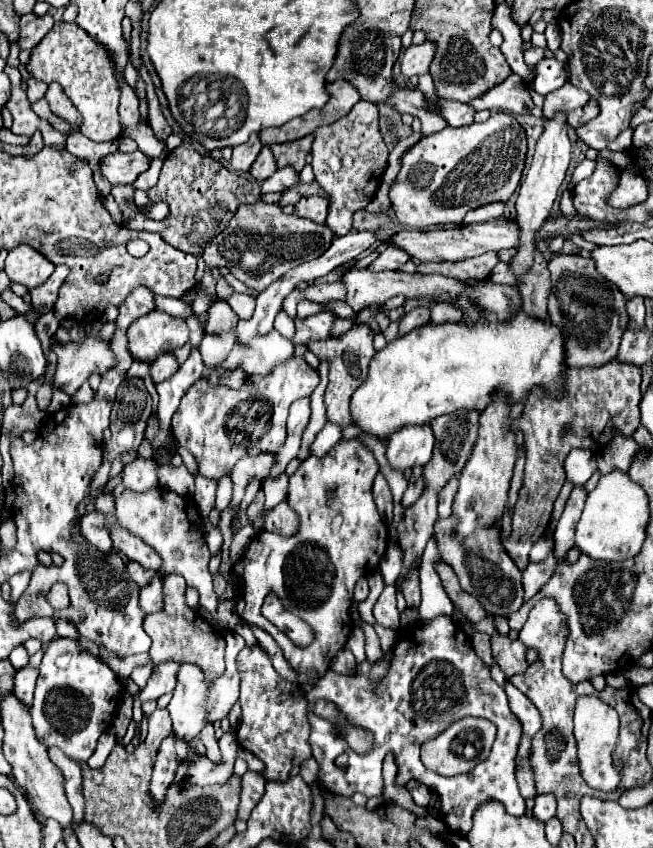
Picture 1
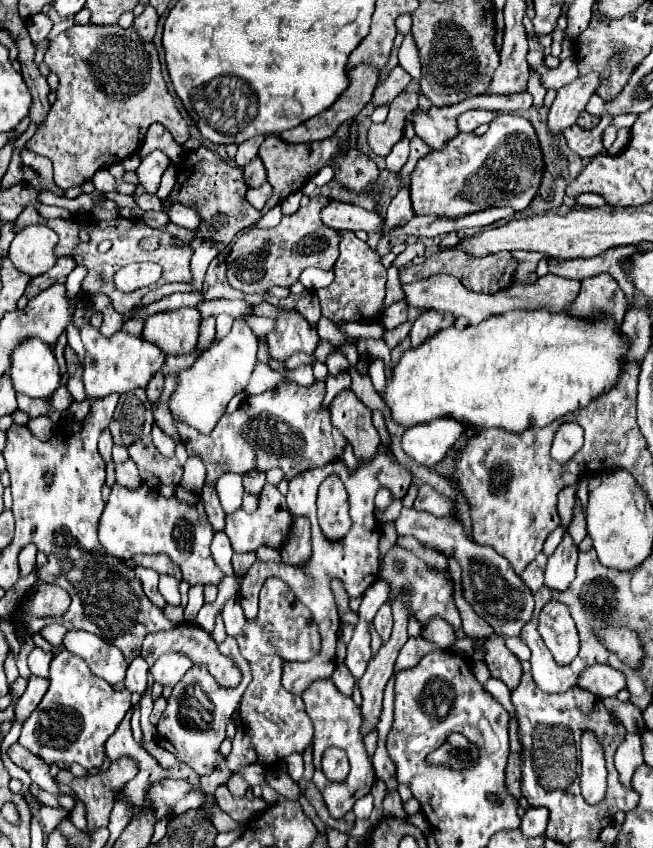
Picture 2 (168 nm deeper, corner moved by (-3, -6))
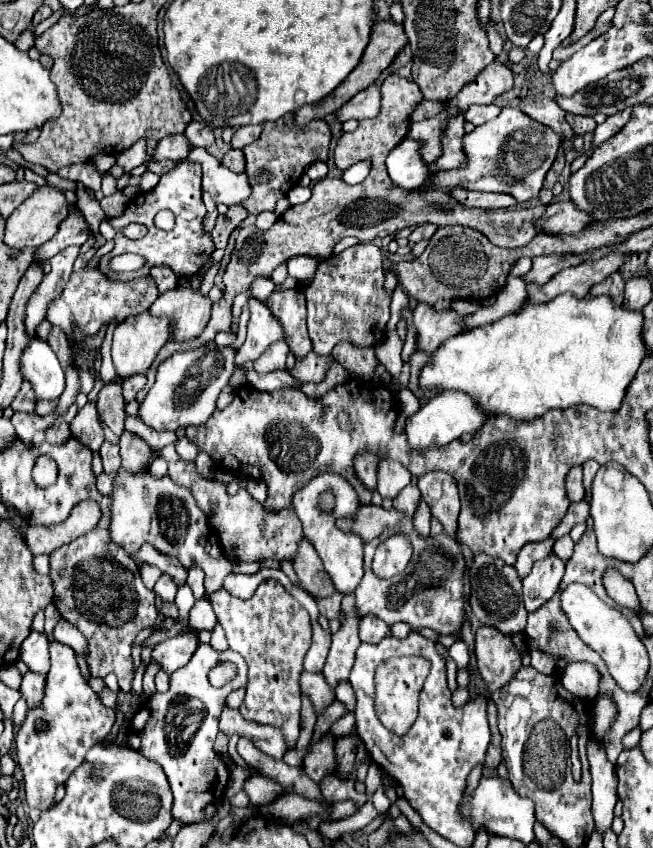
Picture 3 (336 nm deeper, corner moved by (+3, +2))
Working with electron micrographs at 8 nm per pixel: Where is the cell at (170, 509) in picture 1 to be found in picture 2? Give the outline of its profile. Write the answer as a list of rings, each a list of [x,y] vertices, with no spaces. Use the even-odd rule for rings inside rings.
[[[116,484],[98,522],[98,542],[110,556],[128,560],[134,554],[164,552],[180,566],[182,580],[190,586],[218,584],[224,576],[210,552],[212,534],[214,530],[206,518],[200,494],[188,492],[182,486],[152,490],[144,484],[142,488],[128,490]]]

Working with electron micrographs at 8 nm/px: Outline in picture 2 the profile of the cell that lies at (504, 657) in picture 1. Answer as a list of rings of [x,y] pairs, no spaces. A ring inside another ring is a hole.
[[[492,634],[490,638],[486,638],[484,648],[486,648],[484,660],[492,676],[502,680],[510,690],[514,690],[520,684],[520,676],[522,676],[520,660],[506,648],[504,638],[498,634]]]

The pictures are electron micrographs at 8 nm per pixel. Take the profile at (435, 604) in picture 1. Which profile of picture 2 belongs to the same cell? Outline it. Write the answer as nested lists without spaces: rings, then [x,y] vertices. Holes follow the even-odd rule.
[[[432,616],[422,626],[422,634],[420,636],[424,640],[440,646],[440,648],[452,648],[452,644],[456,642],[456,630],[442,616]]]

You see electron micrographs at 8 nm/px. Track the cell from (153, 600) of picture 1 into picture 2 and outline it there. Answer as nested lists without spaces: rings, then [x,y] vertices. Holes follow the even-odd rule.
[[[166,604],[166,608],[162,612],[174,624],[182,624],[184,622],[184,608],[182,606],[170,606],[170,604]]]

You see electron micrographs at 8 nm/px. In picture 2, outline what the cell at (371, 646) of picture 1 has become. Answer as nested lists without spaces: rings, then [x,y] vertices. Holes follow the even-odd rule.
[[[398,594],[398,598],[392,600],[392,612],[394,612],[394,628],[392,628],[392,636],[386,644],[380,646],[380,650],[372,656],[372,660],[368,662],[368,668],[364,672],[364,676],[358,680],[360,684],[360,692],[362,692],[362,734],[368,734],[372,728],[376,728],[378,724],[378,716],[380,716],[380,710],[382,710],[382,692],[384,692],[384,686],[388,682],[388,678],[392,676],[394,672],[394,662],[396,662],[396,656],[400,652],[400,648],[406,644],[408,640],[408,634],[406,634],[406,626],[408,626],[408,614],[410,614],[410,606],[406,602],[406,596]]]

